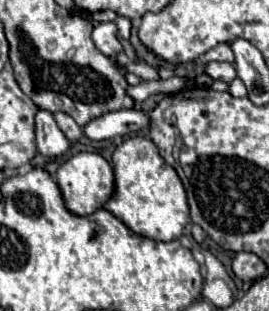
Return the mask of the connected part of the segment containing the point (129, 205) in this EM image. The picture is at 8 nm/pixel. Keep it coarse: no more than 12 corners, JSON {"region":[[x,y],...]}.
{"region":[[147,137],[113,151],[105,209],[139,235],[179,239],[189,205]]}

